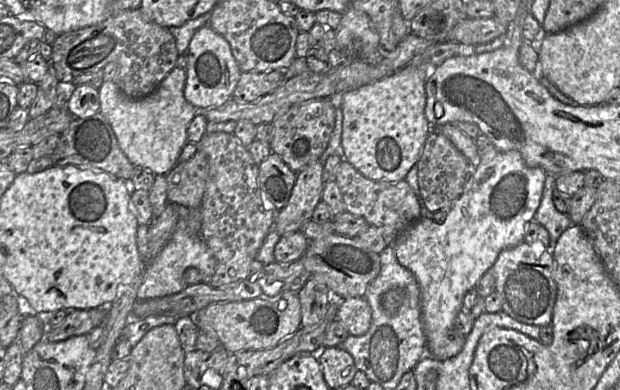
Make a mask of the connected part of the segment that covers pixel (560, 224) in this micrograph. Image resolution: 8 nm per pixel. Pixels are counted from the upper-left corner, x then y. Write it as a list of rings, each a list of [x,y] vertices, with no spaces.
[[[547,174],[542,199],[534,216],[535,221],[541,224],[550,235],[549,251],[551,254],[562,233],[573,225],[568,214],[559,212],[553,204],[555,189],[556,176]]]

